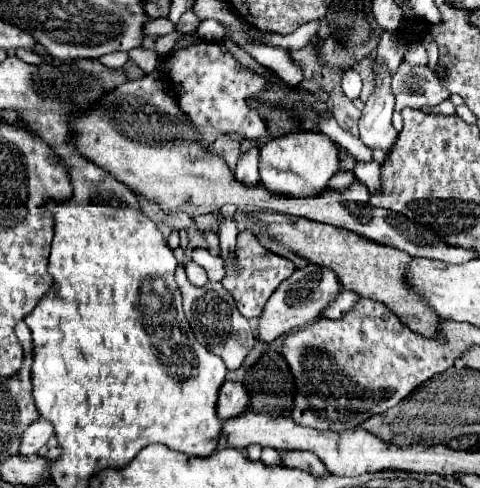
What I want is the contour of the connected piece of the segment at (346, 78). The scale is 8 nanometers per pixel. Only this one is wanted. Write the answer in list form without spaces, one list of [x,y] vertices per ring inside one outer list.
[[[344,70],[342,76],[340,76],[340,86],[344,90],[344,94],[350,98],[350,100],[356,100],[360,96],[360,90],[362,90],[362,80],[360,80],[360,74],[356,70]]]

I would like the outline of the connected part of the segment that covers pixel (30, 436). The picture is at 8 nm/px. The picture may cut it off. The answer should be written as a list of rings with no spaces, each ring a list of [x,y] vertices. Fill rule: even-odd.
[[[38,418],[36,422],[32,422],[24,434],[22,434],[22,442],[20,442],[20,454],[36,454],[42,446],[46,446],[48,438],[52,436],[52,424],[44,418]]]

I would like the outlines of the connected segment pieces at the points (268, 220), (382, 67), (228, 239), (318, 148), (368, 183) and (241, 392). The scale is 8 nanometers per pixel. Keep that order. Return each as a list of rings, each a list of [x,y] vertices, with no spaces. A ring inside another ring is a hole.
[[[272,210],[252,212],[246,216],[260,222],[266,228],[270,238],[282,242],[296,256],[308,260],[310,264],[332,270],[338,276],[342,288],[356,292],[362,298],[382,302],[392,314],[398,316],[402,324],[408,324],[412,332],[432,336],[432,332],[436,330],[434,326],[436,326],[436,320],[440,318],[408,288],[404,280],[404,272],[410,256],[404,254],[402,250],[376,244],[356,232],[350,232],[338,226],[330,226],[330,224],[322,224],[308,218],[298,218],[298,216],[286,216]]]
[[[372,56],[372,70],[374,70],[374,92],[370,94],[366,108],[362,110],[360,118],[360,140],[368,148],[380,148],[390,152],[398,132],[392,126],[392,112],[394,112],[394,94],[392,94],[392,74],[388,72],[386,64],[376,64]]]
[[[226,218],[220,232],[218,232],[218,236],[220,236],[220,256],[224,256],[224,258],[232,256],[232,252],[236,248],[236,236],[238,236],[236,222]]]
[[[294,132],[266,142],[260,148],[260,184],[280,196],[316,196],[326,190],[328,180],[338,172],[338,146],[326,134]]]
[[[358,162],[352,168],[352,174],[356,180],[360,180],[370,194],[376,194],[380,190],[380,164],[378,162]]]
[[[226,382],[220,390],[220,406],[218,416],[222,420],[230,420],[242,416],[250,408],[250,394],[242,382]]]

